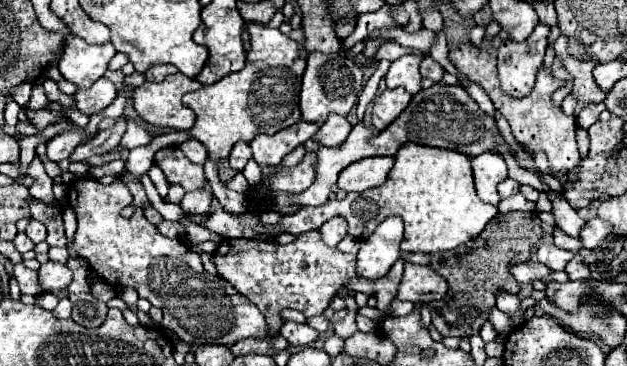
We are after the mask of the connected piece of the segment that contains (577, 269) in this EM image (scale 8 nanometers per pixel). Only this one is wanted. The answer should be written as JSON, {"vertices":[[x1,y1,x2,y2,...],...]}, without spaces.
{"vertices":[[575,254,573,260,567,264,565,268,569,280,587,280,589,278,589,268,585,268,585,264,581,264,581,256]]}

